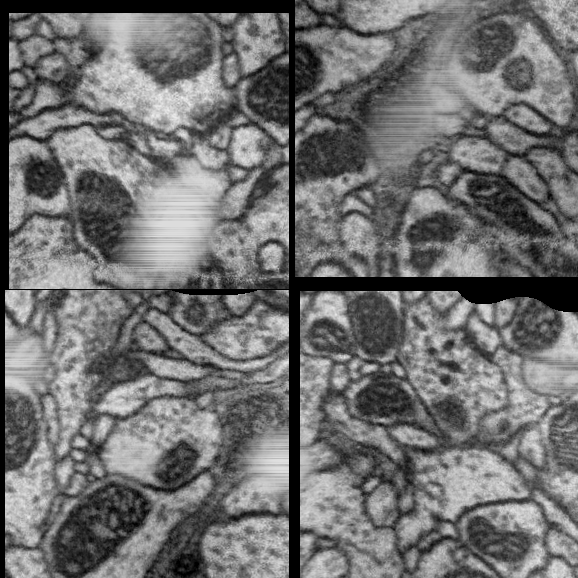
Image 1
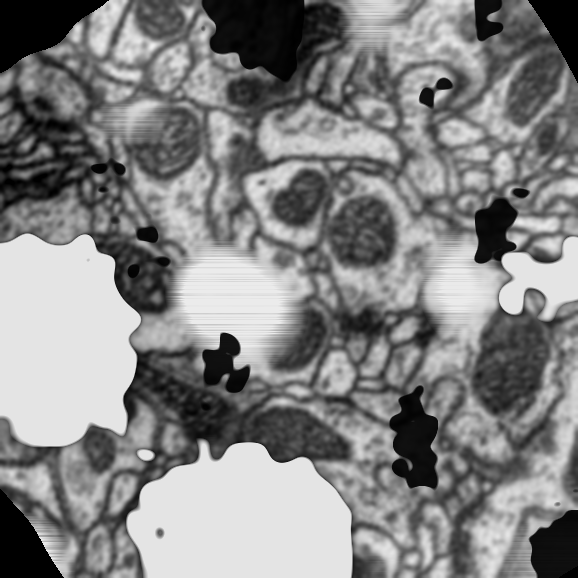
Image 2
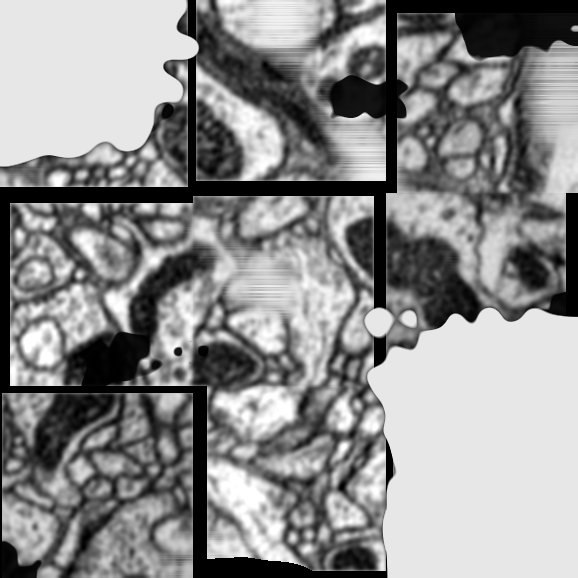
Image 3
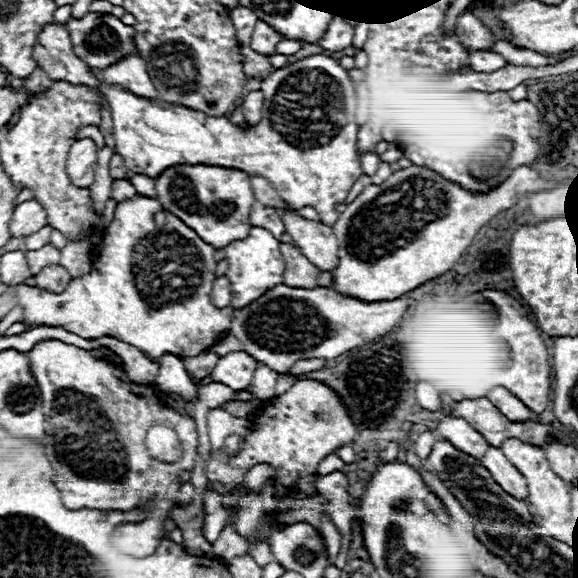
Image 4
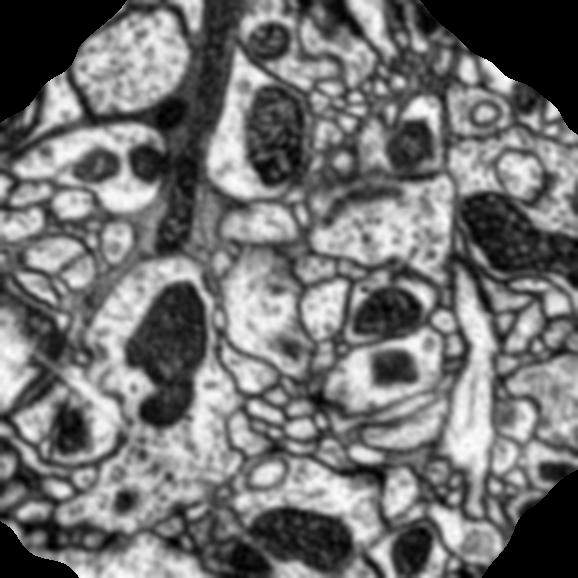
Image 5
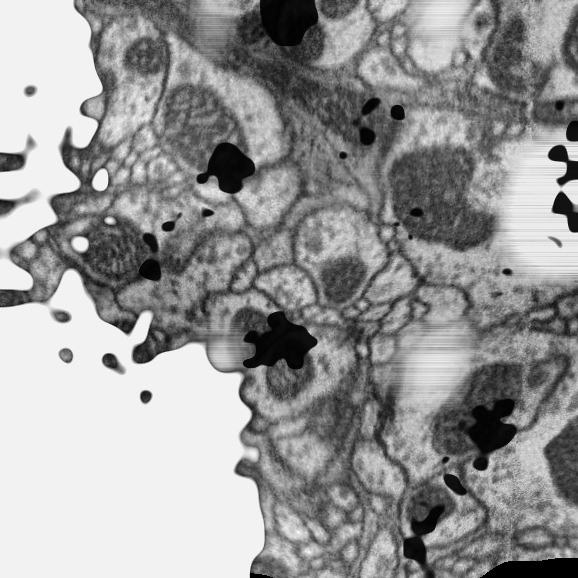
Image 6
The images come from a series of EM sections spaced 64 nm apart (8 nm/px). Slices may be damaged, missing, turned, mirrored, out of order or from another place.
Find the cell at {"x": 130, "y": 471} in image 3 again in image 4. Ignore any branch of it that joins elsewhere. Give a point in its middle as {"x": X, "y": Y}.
{"x": 80, "y": 168}

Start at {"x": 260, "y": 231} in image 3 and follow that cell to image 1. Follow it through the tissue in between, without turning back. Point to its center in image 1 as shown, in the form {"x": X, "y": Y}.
{"x": 26, "y": 567}

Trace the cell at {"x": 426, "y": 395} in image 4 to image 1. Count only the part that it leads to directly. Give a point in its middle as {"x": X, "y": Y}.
{"x": 448, "y": 125}

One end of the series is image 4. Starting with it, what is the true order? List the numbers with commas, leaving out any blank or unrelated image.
4, 1, 2, 6, 5, 3

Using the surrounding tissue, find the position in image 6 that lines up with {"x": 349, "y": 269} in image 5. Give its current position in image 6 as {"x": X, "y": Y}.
{"x": 247, "y": 276}

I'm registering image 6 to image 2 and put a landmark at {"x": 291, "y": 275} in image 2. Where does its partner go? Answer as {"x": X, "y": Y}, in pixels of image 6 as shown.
{"x": 292, "y": 293}

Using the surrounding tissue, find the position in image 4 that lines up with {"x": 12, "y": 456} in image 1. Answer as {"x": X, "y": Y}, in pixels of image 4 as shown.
{"x": 317, "y": 134}

